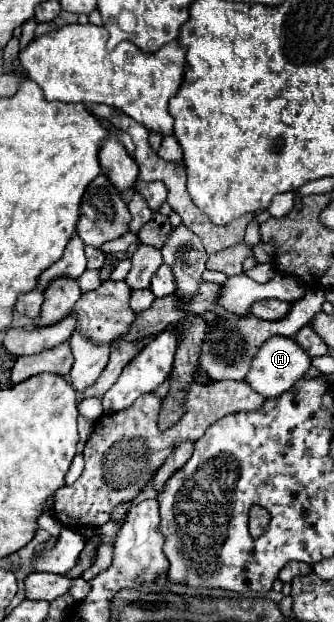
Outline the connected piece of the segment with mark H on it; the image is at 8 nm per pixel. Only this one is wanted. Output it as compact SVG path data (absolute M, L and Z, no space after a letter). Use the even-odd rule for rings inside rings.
M275 335L269 341L263 343L263 347L259 349L259 353L255 355L253 363L251 363L251 371L245 377L245 381L261 395L265 395L267 399L271 397L279 397L281 393L285 393L287 389L291 389L295 385L295 381L303 379L305 373L311 367L311 357L299 347L299 343L293 337L281 337Z

